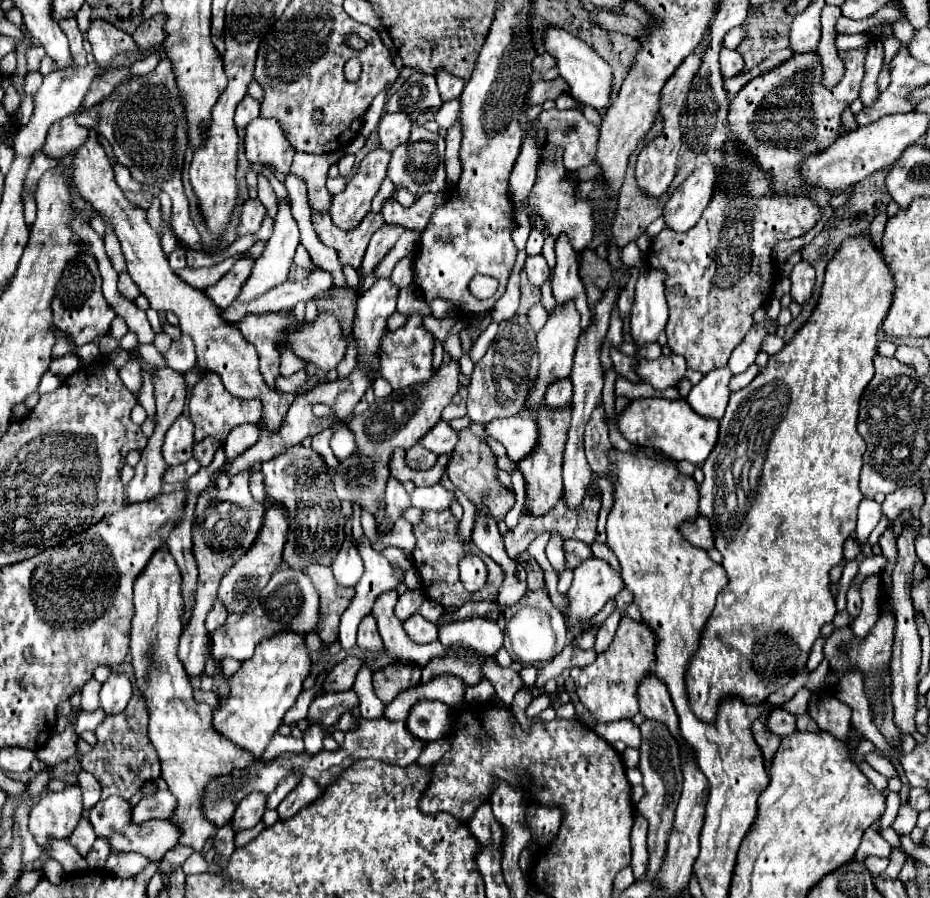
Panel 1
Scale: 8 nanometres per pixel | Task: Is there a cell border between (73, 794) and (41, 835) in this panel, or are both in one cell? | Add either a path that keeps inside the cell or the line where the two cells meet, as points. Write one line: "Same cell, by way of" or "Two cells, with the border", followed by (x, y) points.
Same cell, by way of (47, 804)

